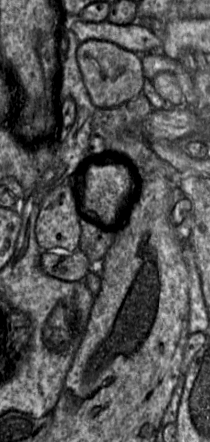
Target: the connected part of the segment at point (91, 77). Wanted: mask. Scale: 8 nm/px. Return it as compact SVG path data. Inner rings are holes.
M91 39L77 49L77 61L83 82L96 108L117 107L142 93L144 74L141 55L112 42Z

